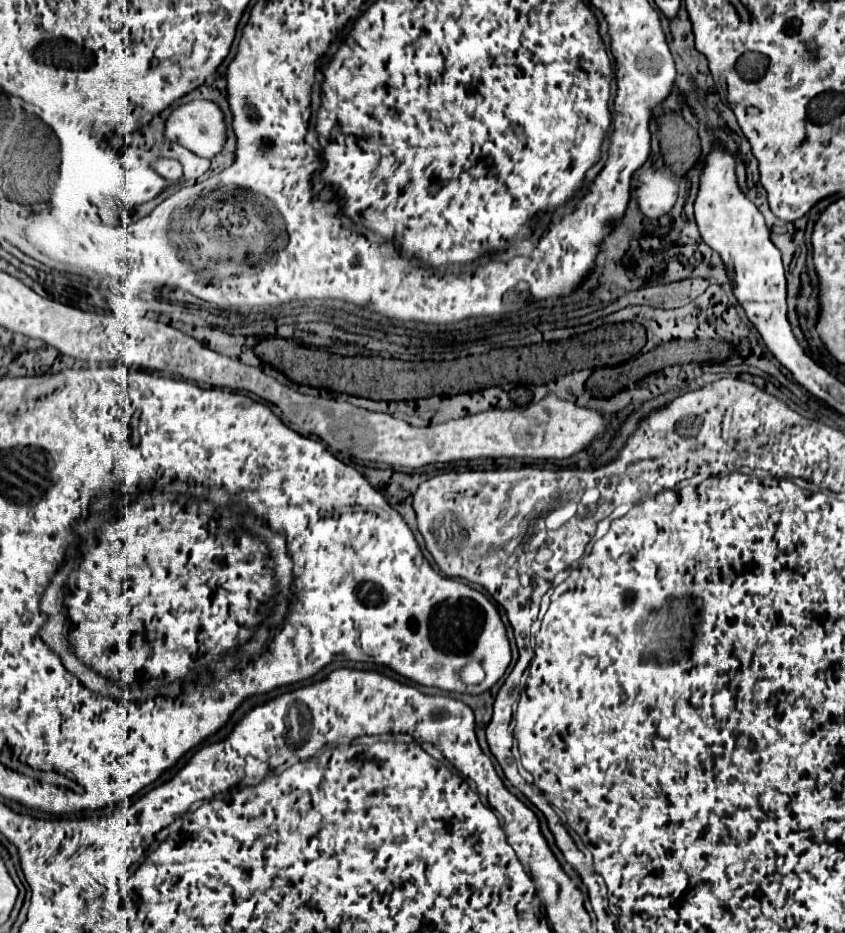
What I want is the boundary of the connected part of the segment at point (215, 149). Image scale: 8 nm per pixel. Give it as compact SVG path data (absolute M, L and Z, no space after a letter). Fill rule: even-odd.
M191 101L177 107L165 121L163 135L199 157L215 157L223 149L223 113L211 101Z

